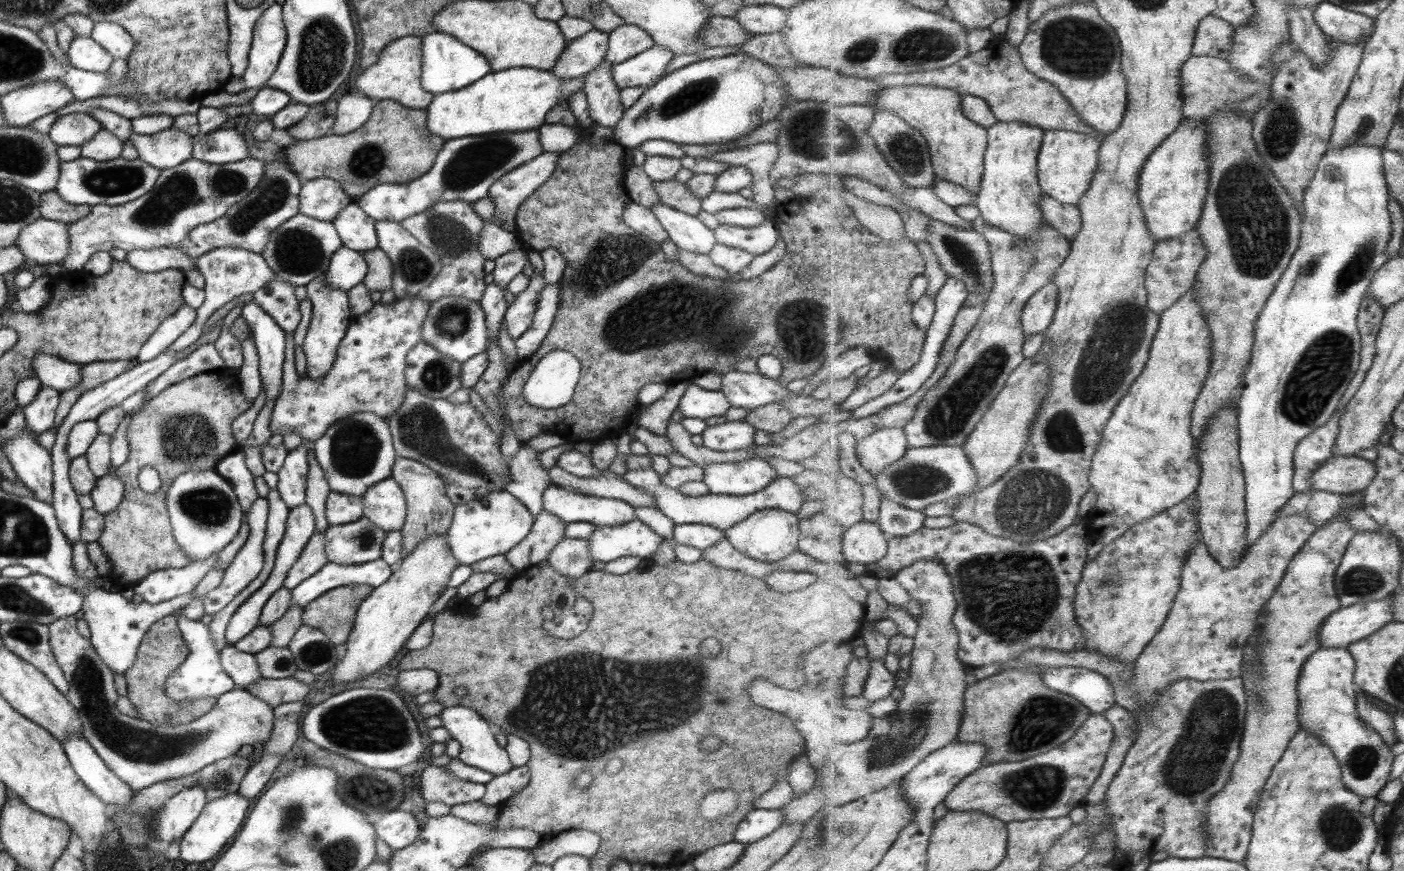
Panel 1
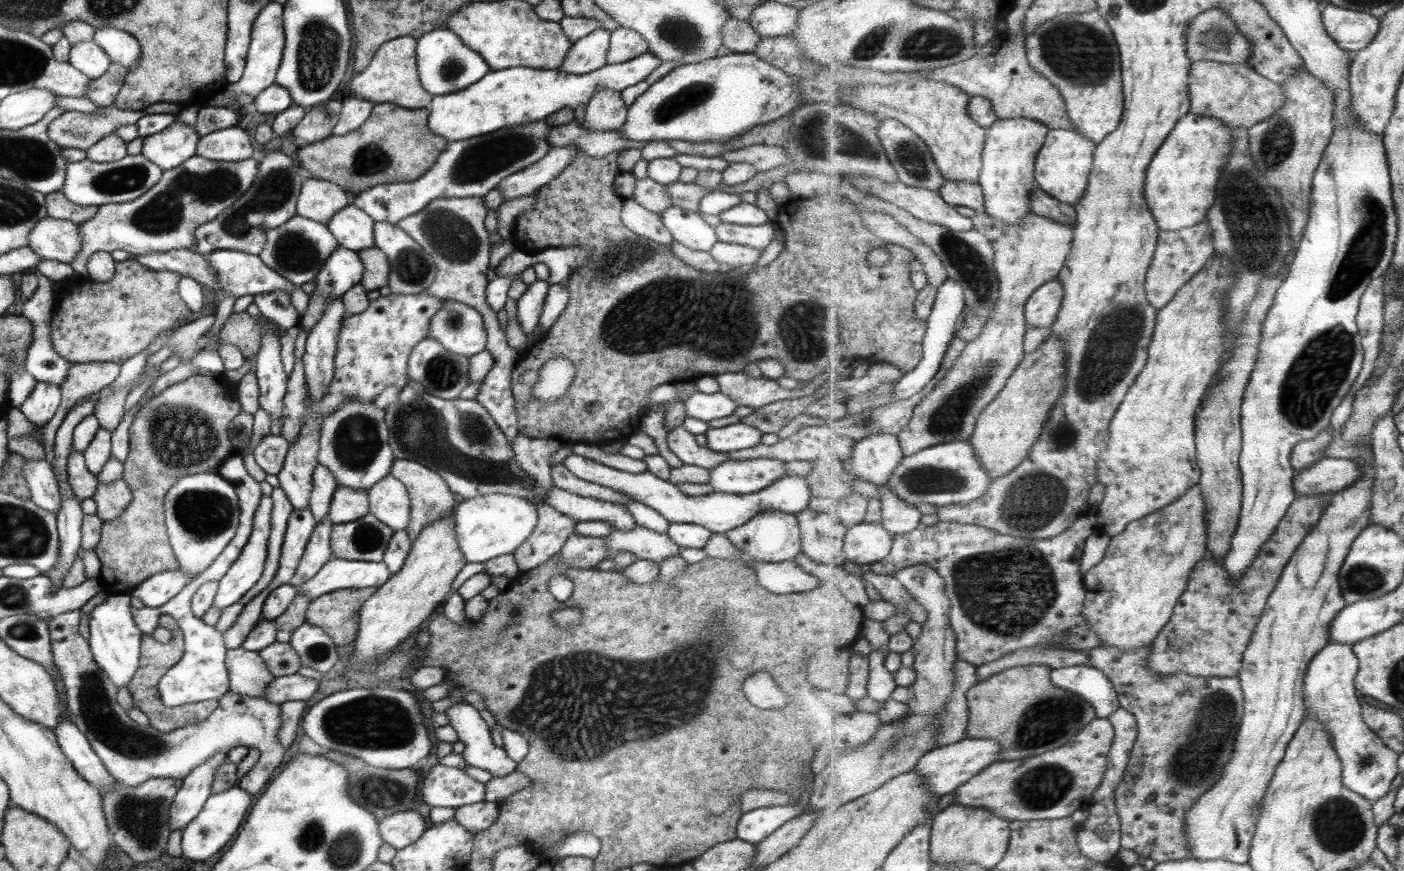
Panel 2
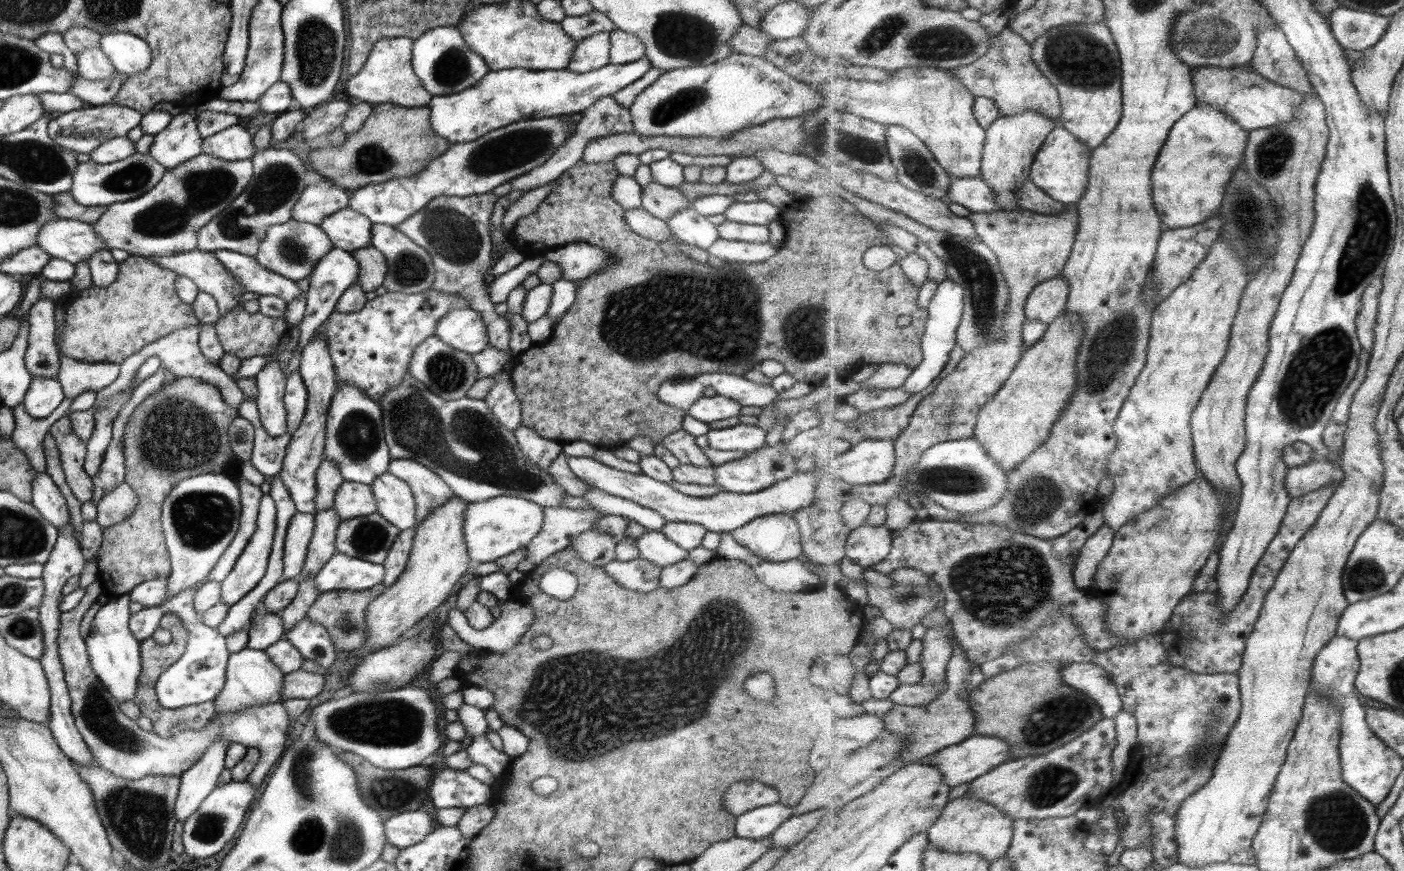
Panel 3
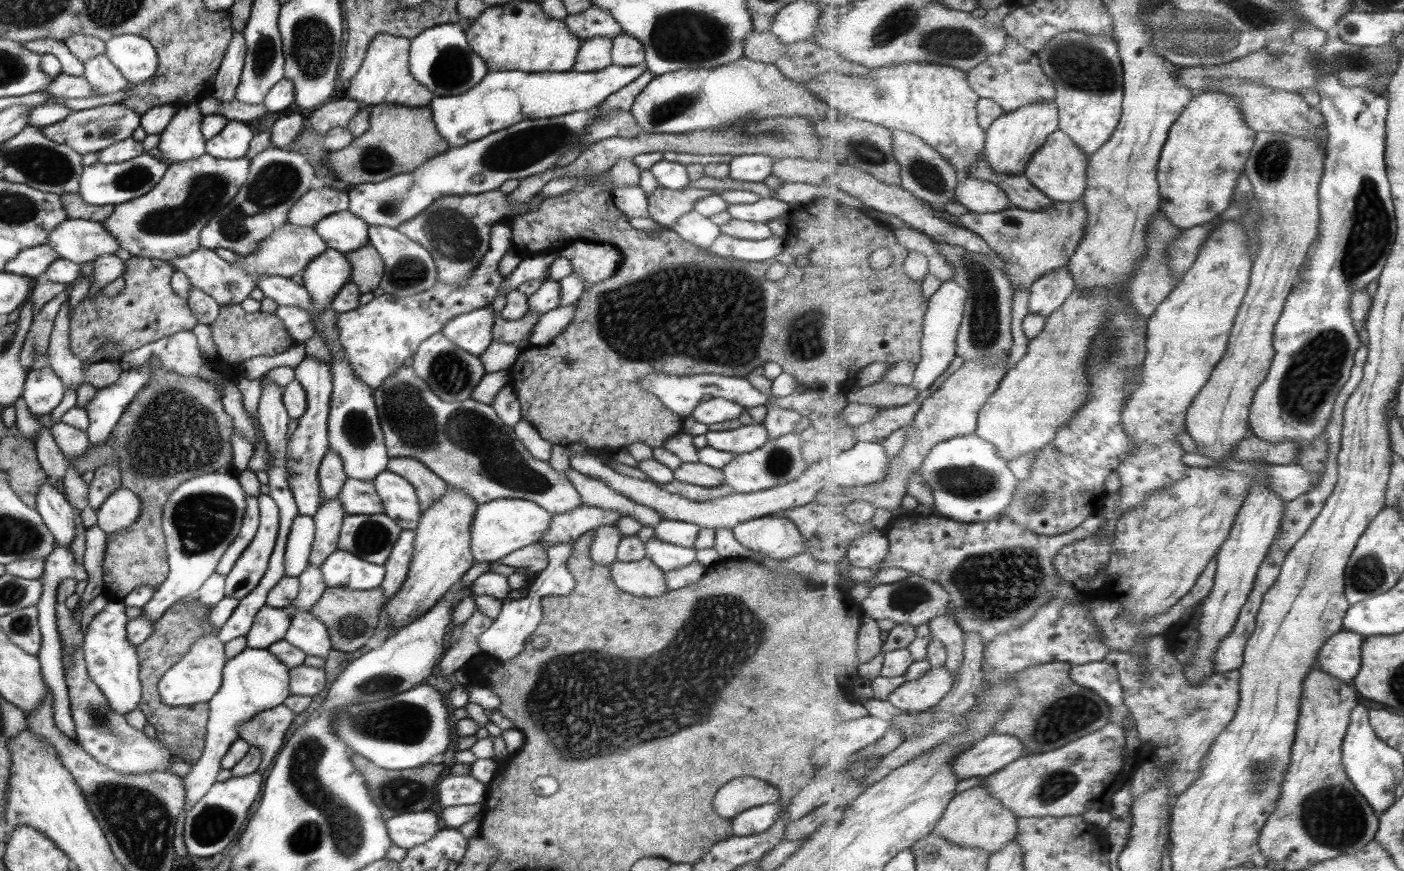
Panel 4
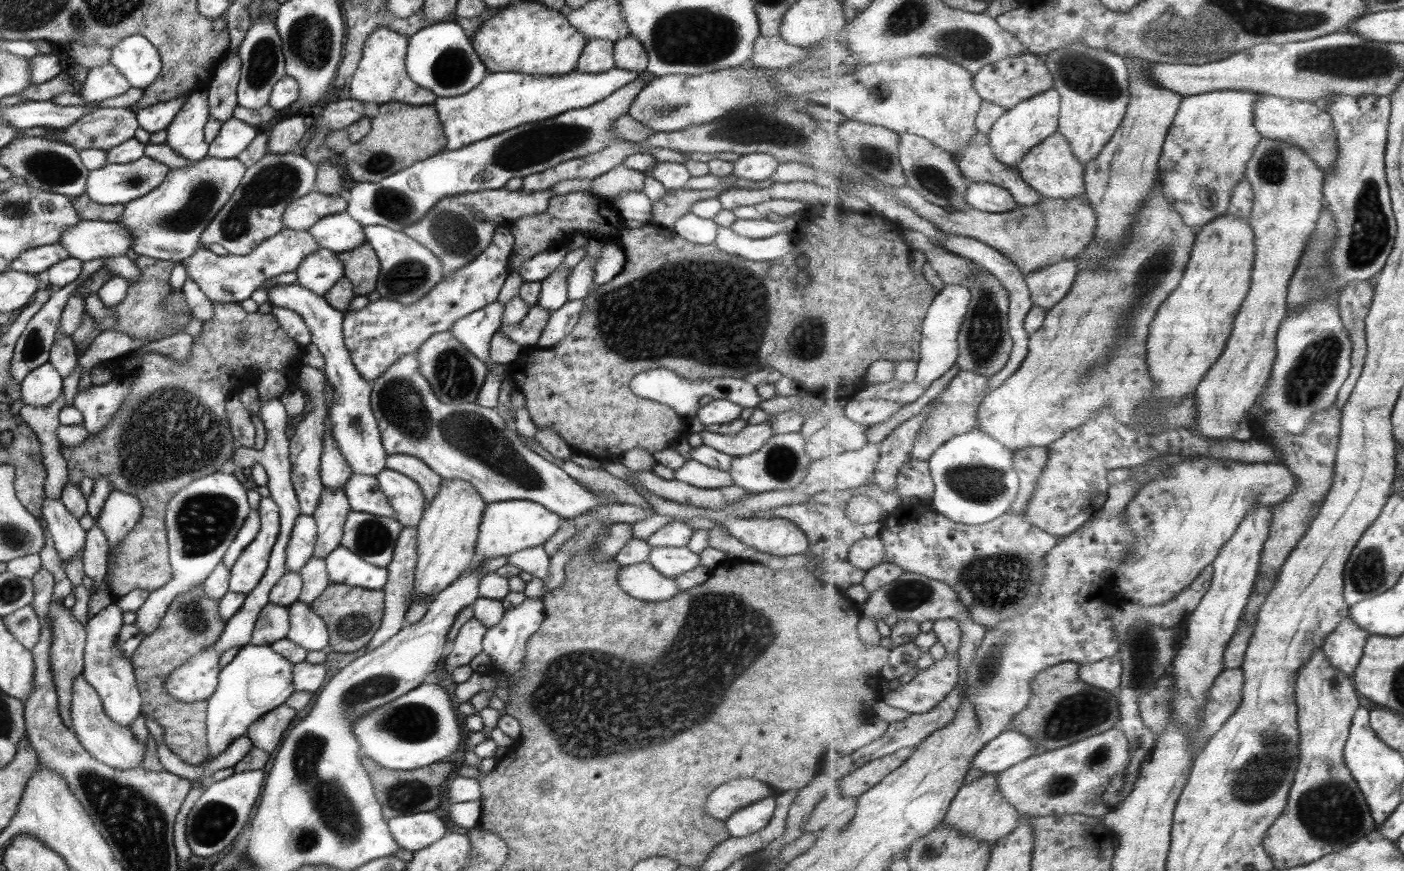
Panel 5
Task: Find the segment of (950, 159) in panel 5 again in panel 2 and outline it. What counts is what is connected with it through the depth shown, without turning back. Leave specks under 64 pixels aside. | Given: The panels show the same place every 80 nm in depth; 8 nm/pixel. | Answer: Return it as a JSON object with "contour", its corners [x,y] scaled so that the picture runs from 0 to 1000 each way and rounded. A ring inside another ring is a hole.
{"contour":[[[632,135],[627,139],[625,153],[633,184],[638,192],[640,208],[644,209],[646,214],[660,216],[665,220],[670,220],[674,204],[670,200],[670,192],[667,191],[667,183],[664,178],[661,164],[652,150],[649,149],[642,140]]]}

